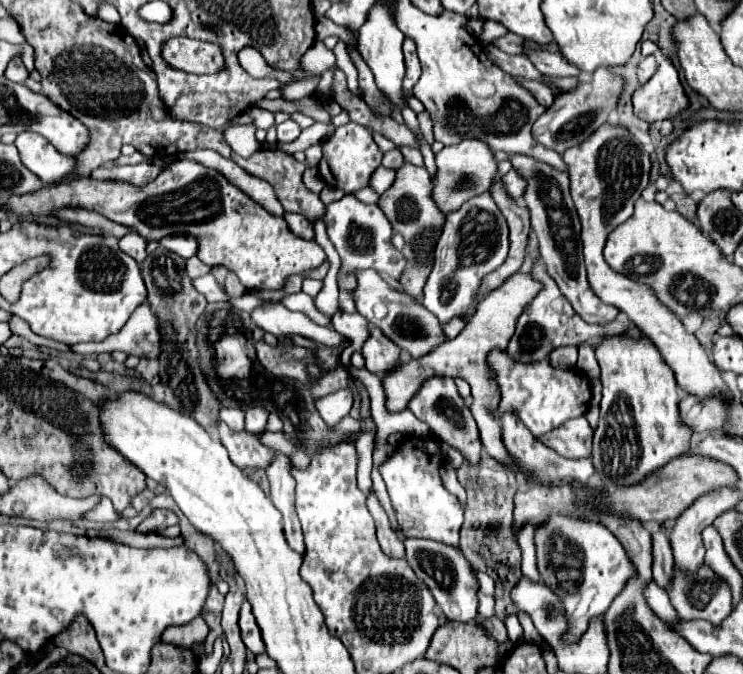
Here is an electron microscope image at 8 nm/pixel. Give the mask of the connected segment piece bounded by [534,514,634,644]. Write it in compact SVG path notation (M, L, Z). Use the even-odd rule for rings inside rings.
M554 514L546 526L536 526L534 544L540 580L558 594L568 618L562 642L578 642L578 638L586 632L590 618L602 616L608 610L614 596L634 574L634 566L618 538L606 526L590 518L582 522L582 518L562 518L562 514Z

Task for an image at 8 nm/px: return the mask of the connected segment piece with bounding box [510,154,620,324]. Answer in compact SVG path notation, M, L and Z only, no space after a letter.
M510 156L512 166L528 180L528 188L524 194L526 206L532 216L532 228L540 240L540 254L548 274L558 284L560 292L570 300L572 308L582 316L588 324L604 324L616 320L620 310L616 306L600 302L600 298L590 290L586 280L586 268L582 260L582 240L580 240L580 218L574 208L570 196L570 182L568 172L558 172L552 166L538 162L528 156Z

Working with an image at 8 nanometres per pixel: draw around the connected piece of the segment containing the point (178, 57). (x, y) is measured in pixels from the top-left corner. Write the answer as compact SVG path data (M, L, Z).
M186 36L168 38L162 44L162 58L176 70L190 74L216 74L224 66L222 52L216 44L190 40Z

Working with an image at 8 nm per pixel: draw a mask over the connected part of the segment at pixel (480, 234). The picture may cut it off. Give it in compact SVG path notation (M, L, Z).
M490 192L480 194L478 198L470 198L458 210L446 214L444 232L436 246L434 268L424 286L422 304L438 316L442 324L450 318L466 314L472 306L472 294L478 290L480 280L496 270L508 254L508 226L506 218L494 204Z

